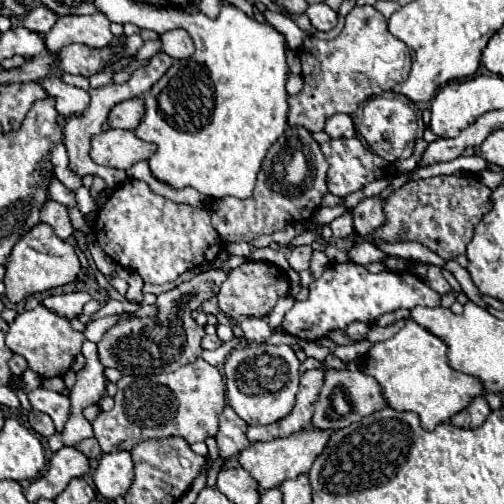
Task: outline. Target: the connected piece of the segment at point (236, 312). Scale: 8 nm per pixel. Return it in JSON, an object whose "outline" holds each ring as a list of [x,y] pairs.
{"outline":[[[246,262],[240,268],[234,268],[228,276],[228,280],[220,286],[218,292],[218,306],[224,314],[230,318],[264,318],[278,302],[280,296],[284,296],[290,290],[290,278],[288,274],[270,262]]]}

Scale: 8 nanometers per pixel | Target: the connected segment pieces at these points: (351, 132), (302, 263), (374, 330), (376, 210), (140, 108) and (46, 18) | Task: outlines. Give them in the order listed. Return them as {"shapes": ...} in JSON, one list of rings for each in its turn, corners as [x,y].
{"shapes":[[[[336,114],[332,118],[328,118],[324,132],[330,138],[354,138],[356,130],[352,124],[352,118],[348,114]]],[[[296,246],[288,254],[288,262],[296,272],[306,270],[310,266],[310,258],[312,258],[312,246]]],[[[398,320],[398,322],[394,322],[394,324],[390,324],[390,326],[386,326],[386,328],[382,328],[382,326],[376,326],[376,324],[372,324],[370,326],[370,330],[368,330],[368,340],[370,342],[378,342],[378,340],[386,340],[386,338],[392,338],[402,326],[406,324],[406,320]]],[[[380,196],[364,198],[360,204],[352,208],[354,216],[354,230],[360,236],[366,236],[368,232],[374,232],[384,224],[384,200]]],[[[132,98],[132,100],[116,104],[110,110],[108,124],[110,124],[110,128],[136,130],[142,118],[144,118],[144,100],[142,98]]],[[[38,6],[38,8],[34,8],[34,10],[32,10],[24,20],[22,20],[22,24],[24,24],[26,28],[34,30],[34,32],[46,34],[46,32],[56,24],[56,20],[58,20],[56,12],[52,12],[50,8]]]]}

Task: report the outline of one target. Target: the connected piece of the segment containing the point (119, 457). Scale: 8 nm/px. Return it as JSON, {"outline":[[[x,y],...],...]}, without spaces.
{"outline":[[[130,452],[102,454],[94,472],[94,484],[104,498],[116,500],[118,496],[124,496],[132,480],[134,480],[134,466]]]}

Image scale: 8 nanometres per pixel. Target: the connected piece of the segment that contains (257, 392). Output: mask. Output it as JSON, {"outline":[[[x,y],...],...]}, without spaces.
{"outline":[[[246,344],[234,348],[226,358],[224,372],[226,372],[228,404],[242,420],[246,420],[248,426],[272,424],[292,412],[300,378],[300,360],[296,358],[290,346]]]}

